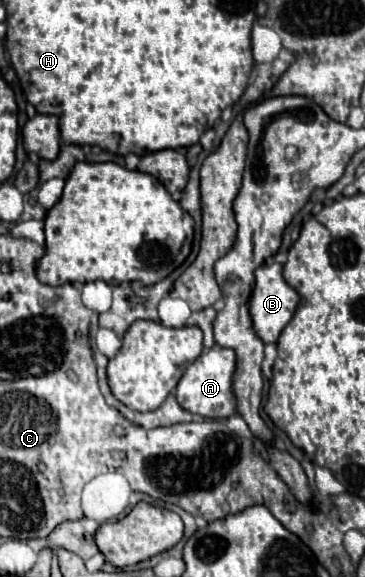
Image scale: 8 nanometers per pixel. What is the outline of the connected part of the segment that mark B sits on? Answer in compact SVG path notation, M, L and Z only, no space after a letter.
M264 263L262 267L256 269L254 275L256 275L256 287L250 297L250 313L252 313L254 329L264 343L276 343L282 329L292 319L292 315L300 303L300 295L284 281L280 263L268 263L268 265Z

